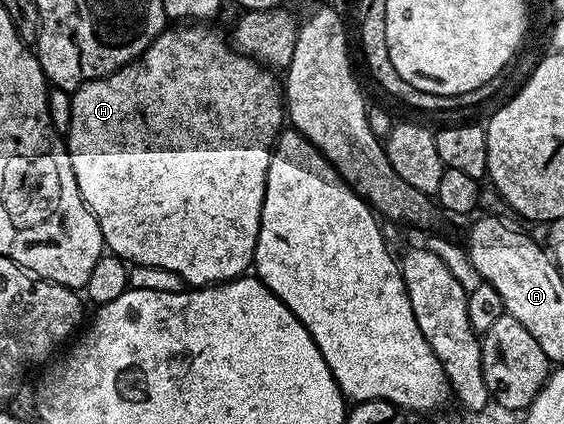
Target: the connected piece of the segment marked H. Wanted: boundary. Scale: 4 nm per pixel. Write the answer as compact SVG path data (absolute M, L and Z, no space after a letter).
M173 25L161 32L153 44L138 59L123 65L103 79L93 79L72 92L71 125L67 132L67 146L79 193L89 206L105 238L106 248L120 259L133 265L151 265L179 273L190 288L208 287L214 283L227 283L239 279L245 270L253 267L253 254L257 248L257 234L261 228L261 210L267 185L267 169L273 156L277 136L283 130L287 108L283 102L283 87L272 70L262 67L248 55L242 55L228 42L217 47L217 39L209 35L205 25Z

